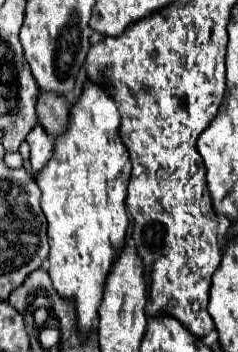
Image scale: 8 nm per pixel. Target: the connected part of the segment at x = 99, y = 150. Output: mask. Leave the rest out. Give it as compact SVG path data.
M85 80L79 100L69 110L69 124L63 134L55 138L53 158L37 174L35 182L41 188L41 208L47 218L47 236L49 236L49 276L55 290L63 298L73 298L77 308L77 326L87 334L97 326L97 310L103 296L103 284L107 270L111 270L113 258L123 248L127 238L127 182L131 174L129 152L119 138L119 110L111 94L97 82Z

